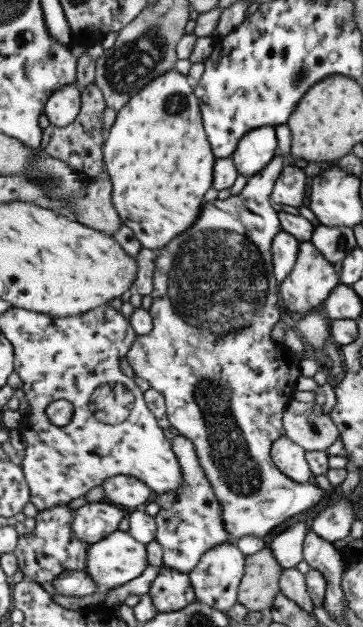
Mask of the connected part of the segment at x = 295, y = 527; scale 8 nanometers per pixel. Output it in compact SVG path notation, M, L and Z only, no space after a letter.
M296 522L271 540L269 547L273 549L277 560L286 569L297 568L297 564L304 560L303 555L307 533L309 533L307 526L302 522Z

